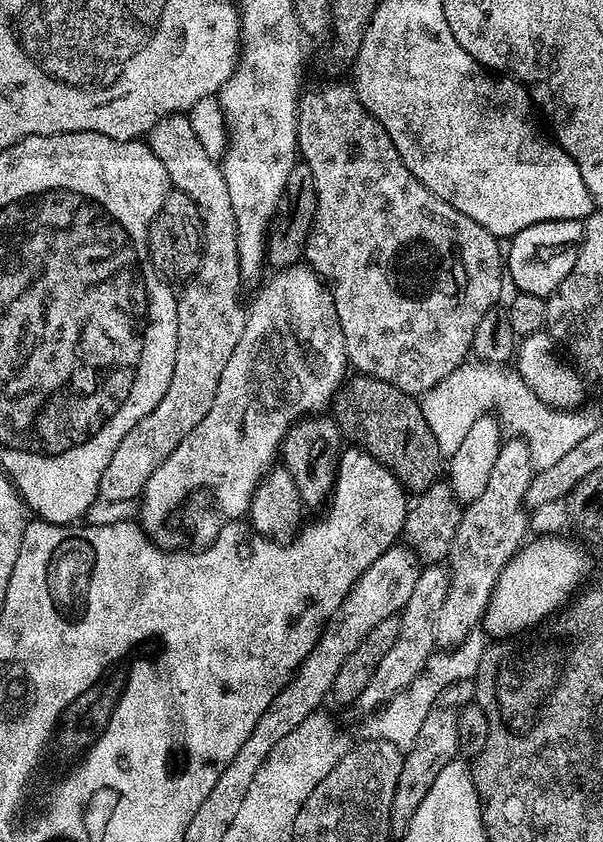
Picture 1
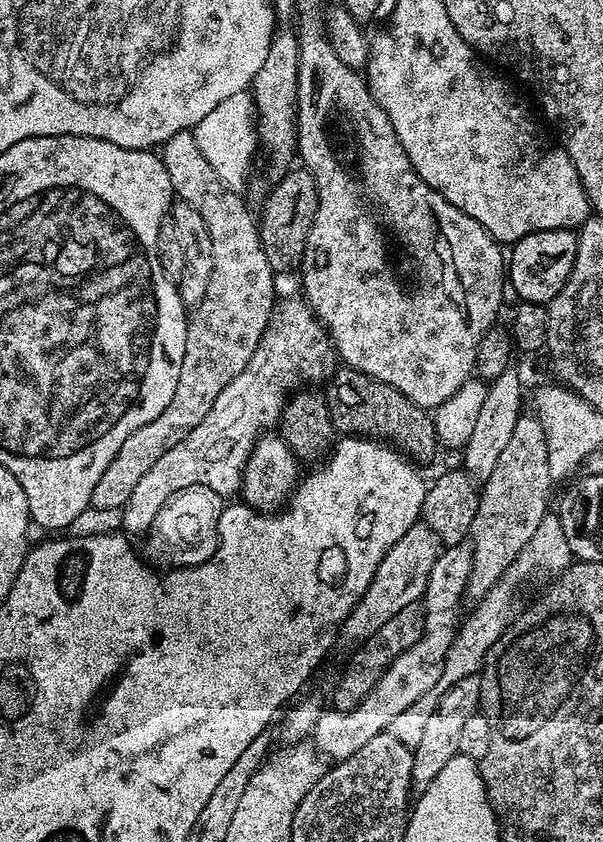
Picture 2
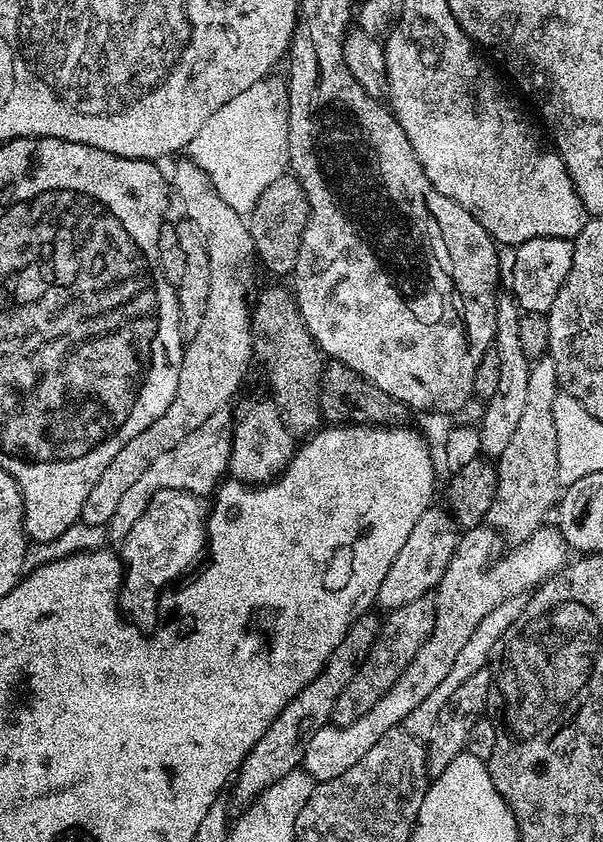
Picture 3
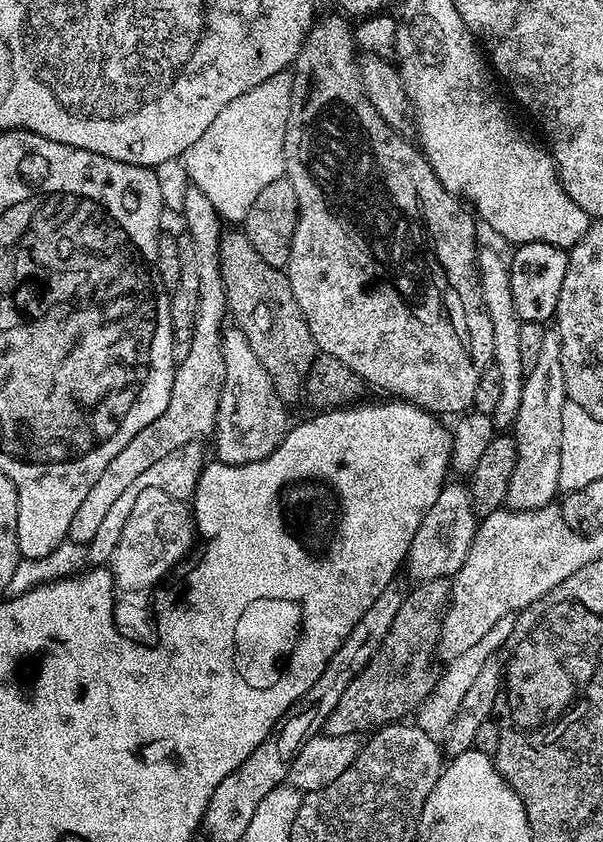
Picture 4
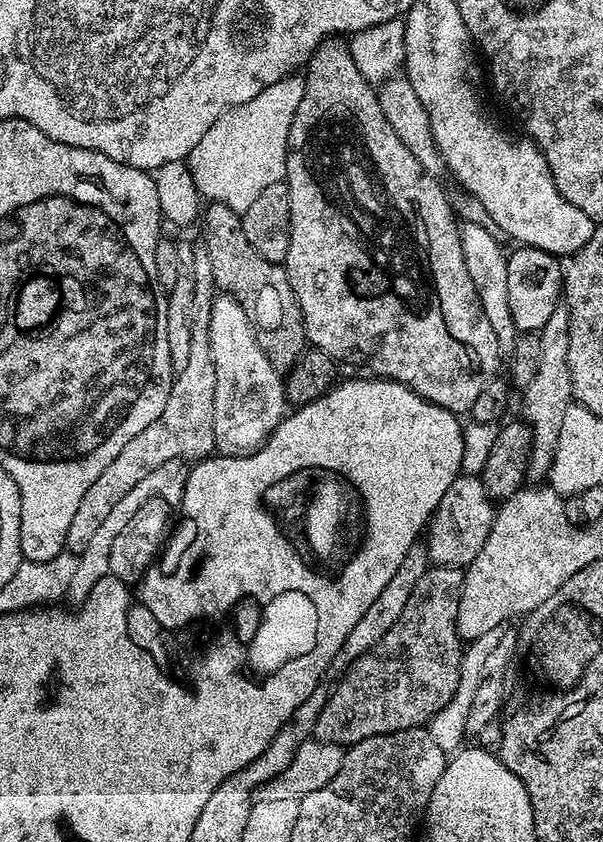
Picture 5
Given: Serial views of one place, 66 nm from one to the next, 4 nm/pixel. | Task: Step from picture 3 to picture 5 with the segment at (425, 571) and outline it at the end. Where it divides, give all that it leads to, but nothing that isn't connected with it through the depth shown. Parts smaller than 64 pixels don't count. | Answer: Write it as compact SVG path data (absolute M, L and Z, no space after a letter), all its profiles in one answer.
M456 476L454 482L450 482L450 490L442 494L442 502L438 502L431 520L426 525L429 561L442 568L467 568L474 562L474 558L478 558L478 550L486 546L486 538L490 534L496 510L497 505L489 496L488 487L480 476Z

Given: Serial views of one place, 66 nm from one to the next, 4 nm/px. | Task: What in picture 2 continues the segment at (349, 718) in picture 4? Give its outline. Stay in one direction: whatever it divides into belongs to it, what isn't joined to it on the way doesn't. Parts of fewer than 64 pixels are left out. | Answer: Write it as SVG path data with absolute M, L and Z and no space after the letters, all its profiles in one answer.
M411 606L394 614L388 622L379 627L372 637L355 649L357 652L349 658L348 665L345 666L344 673L341 674L340 681L337 682L336 689L332 692L331 707L337 712L354 710L354 706L358 706L358 702L362 702L362 698L366 698L366 694L374 690L378 678L382 678L390 662L394 662L398 654L402 654L412 646L423 632L424 617L419 607Z

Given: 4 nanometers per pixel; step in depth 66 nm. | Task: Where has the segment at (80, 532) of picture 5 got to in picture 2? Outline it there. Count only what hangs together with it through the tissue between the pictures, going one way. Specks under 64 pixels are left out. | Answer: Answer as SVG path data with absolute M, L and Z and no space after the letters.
M191 131L174 134L174 138L162 146L162 159L166 174L170 174L173 193L202 214L202 222L210 234L212 277L208 280L206 294L188 321L186 354L182 358L182 374L178 374L178 390L174 390L170 406L166 406L154 422L146 422L146 426L134 430L130 438L122 442L122 450L114 454L114 462L106 466L102 478L98 478L98 486L92 491L91 507L98 510L123 509L134 486L138 486L138 478L210 414L210 406L214 406L218 394L246 368L277 299L277 277L260 245L257 217L240 201L241 197L214 174L210 162L206 162L202 150L198 150L195 135Z

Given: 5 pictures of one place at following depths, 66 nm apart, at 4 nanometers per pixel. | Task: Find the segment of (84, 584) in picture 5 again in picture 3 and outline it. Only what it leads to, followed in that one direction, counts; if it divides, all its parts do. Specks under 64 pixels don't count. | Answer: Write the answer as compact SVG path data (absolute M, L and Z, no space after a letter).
M221 410L210 414L194 434L186 434L174 450L166 450L154 463L149 466L141 476L138 482L130 485L130 490L118 498L118 510L108 519L106 525L106 536L109 541L120 542L126 534L129 534L130 528L134 526L138 518L142 517L146 510L151 496L158 490L178 490L190 492L196 497L204 498L208 492L221 483L220 475L228 472L228 458L231 456L232 427L230 416L227 411Z

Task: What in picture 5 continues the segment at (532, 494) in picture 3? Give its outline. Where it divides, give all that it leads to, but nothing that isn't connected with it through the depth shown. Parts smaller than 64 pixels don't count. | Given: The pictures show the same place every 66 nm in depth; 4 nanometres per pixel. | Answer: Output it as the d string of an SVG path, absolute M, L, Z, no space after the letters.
M558 306L554 314L546 321L546 326L538 333L541 340L542 358L534 380L523 388L524 416L523 419L532 427L532 449L528 459L527 479L540 482L547 477L554 462L554 454L558 446L558 434L562 434L562 417L574 403L572 383L570 382L570 366L568 351L570 350L570 314L567 308Z

